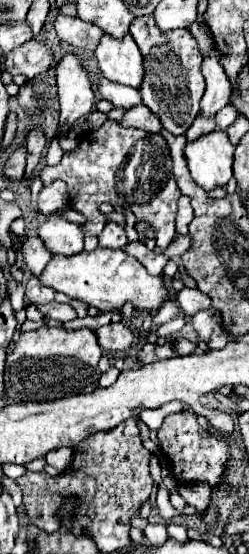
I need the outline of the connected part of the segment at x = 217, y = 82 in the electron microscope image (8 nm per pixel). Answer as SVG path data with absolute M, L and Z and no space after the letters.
M210 53L210 57L206 57L202 63L202 73L206 79L206 93L202 97L198 115L206 117L206 119L214 117L224 105L228 105L230 95L232 95L230 79L226 77L226 73L218 61L220 61L220 55Z

